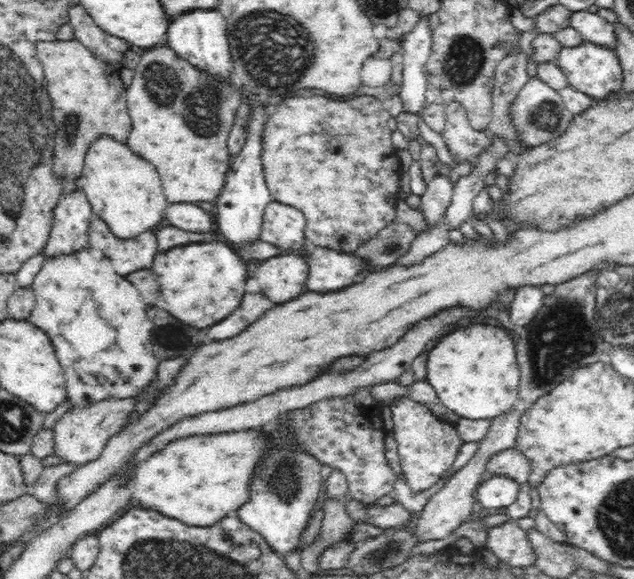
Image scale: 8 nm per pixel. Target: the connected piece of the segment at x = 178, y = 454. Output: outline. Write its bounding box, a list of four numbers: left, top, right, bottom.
[131,429,265,525]

